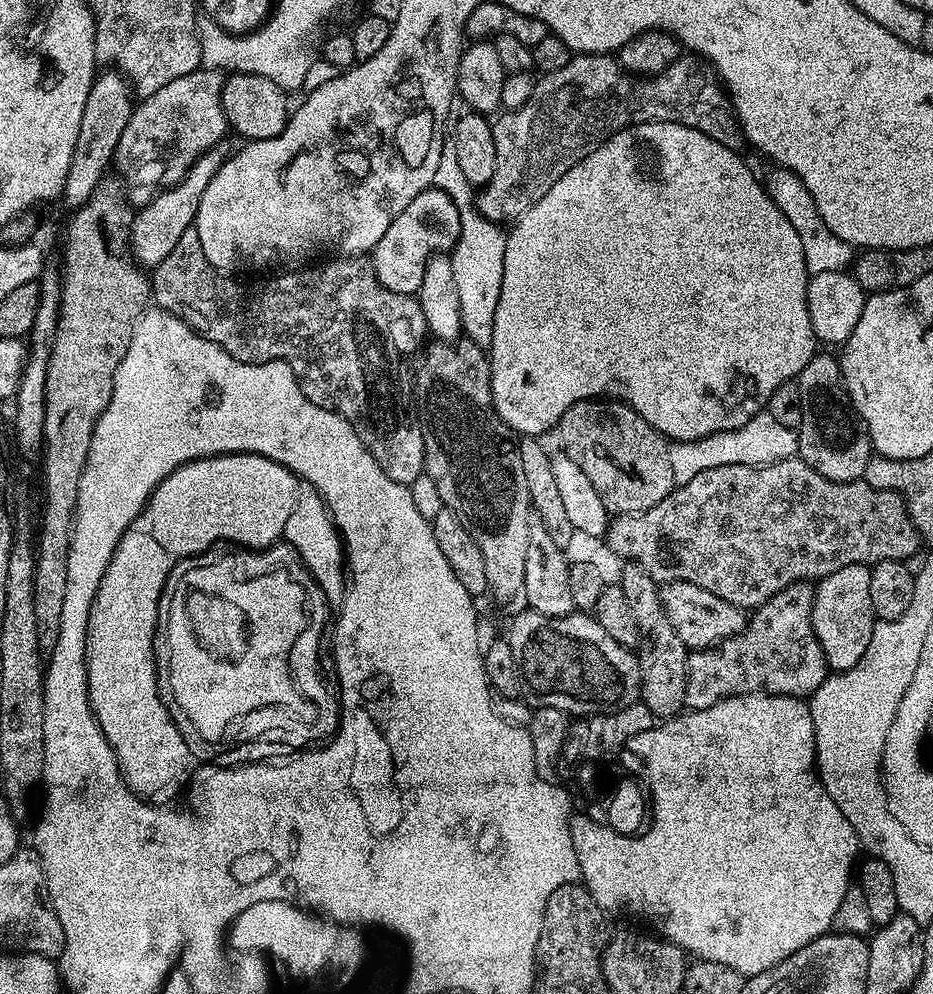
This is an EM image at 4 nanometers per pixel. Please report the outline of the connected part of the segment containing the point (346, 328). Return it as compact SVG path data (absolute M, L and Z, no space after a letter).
M193 226L182 234L174 250L170 250L151 273L151 299L157 309L173 312L202 338L214 342L235 360L286 361L306 398L344 416L378 466L382 466L394 482L411 486L414 478L425 475L422 430L414 411L414 357L425 347L424 336L429 335L422 306L416 296L386 290L371 267L365 261L363 264L363 259L332 259L336 260L304 268L301 272L284 272L261 284L239 284L236 281L239 279L210 266L206 254L202 254L198 230Z

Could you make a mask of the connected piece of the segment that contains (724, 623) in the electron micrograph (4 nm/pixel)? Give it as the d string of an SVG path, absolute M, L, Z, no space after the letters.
M675 580L672 583L663 583L658 590L658 602L662 614L674 626L675 633L691 651L715 647L726 637L736 636L743 631L746 623L745 613L741 609L690 582Z

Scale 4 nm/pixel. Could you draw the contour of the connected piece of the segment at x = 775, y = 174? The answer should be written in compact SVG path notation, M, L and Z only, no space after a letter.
M776 166L771 169L768 180L766 176L766 187L774 206L786 214L790 226L798 230L798 238L802 238L802 250L806 258L806 266L811 274L822 274L823 272L842 272L853 263L854 249L851 244L842 242L838 234L830 231L830 226L822 222L818 210L814 206L814 198L810 198L810 190L802 186L802 178L798 178L790 170Z

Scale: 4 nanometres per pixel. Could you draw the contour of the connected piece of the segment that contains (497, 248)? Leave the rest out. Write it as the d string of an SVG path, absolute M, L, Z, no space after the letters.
M445 139L442 158L438 158L438 170L434 170L433 185L452 198L460 210L460 237L453 246L450 259L454 272L454 290L458 290L460 330L470 342L488 350L492 346L494 310L498 310L498 294L502 290L502 270L506 258L508 232L497 221L487 220L474 203L474 185L458 167L458 153L452 139Z

